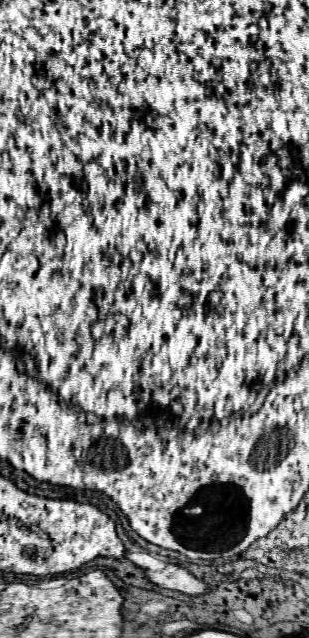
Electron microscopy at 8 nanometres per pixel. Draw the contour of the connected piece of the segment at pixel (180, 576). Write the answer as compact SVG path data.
M167 564L163 572L147 572L147 578L157 586L179 590L189 596L199 596L199 594L207 592L207 584L197 580L191 572L187 572L179 564Z

